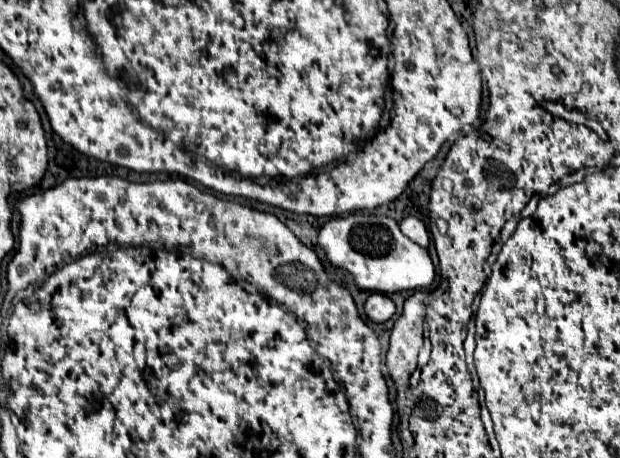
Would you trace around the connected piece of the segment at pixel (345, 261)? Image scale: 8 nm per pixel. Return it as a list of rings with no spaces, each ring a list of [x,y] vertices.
[[[350,213],[330,219],[318,235],[318,245],[326,251],[330,263],[348,271],[360,289],[378,293],[396,293],[408,289],[426,289],[436,277],[428,249],[402,235],[398,223],[390,217]]]

